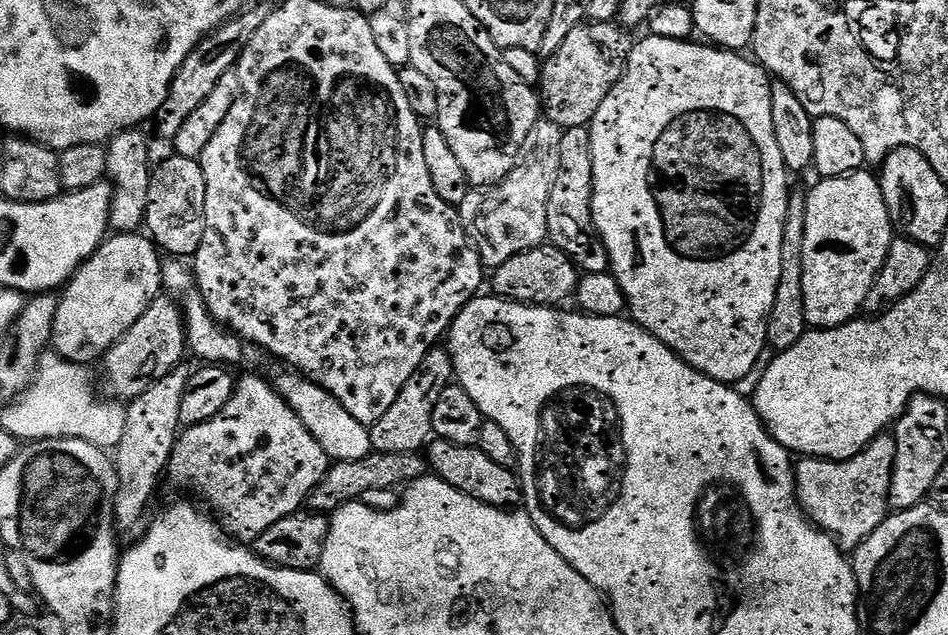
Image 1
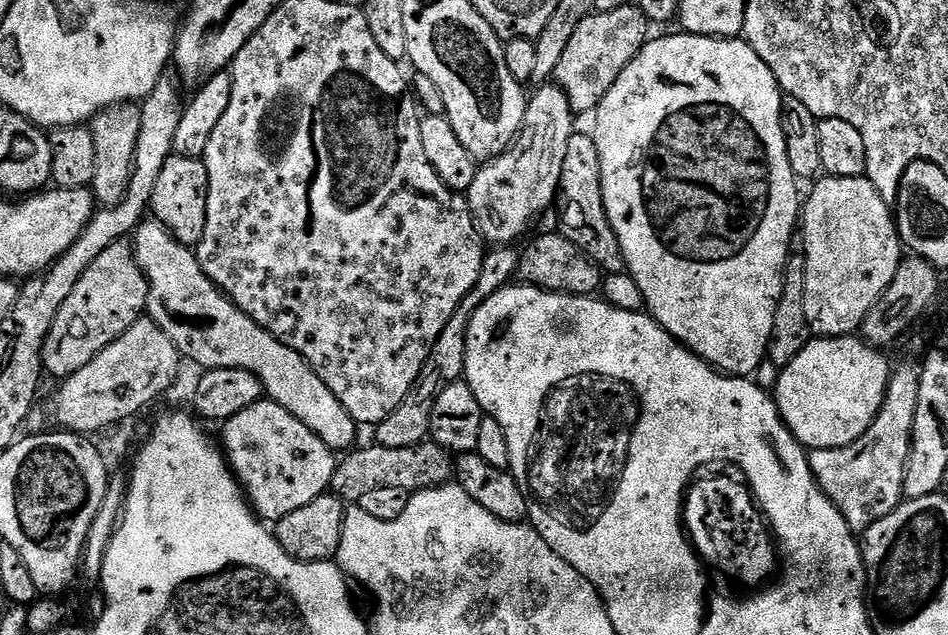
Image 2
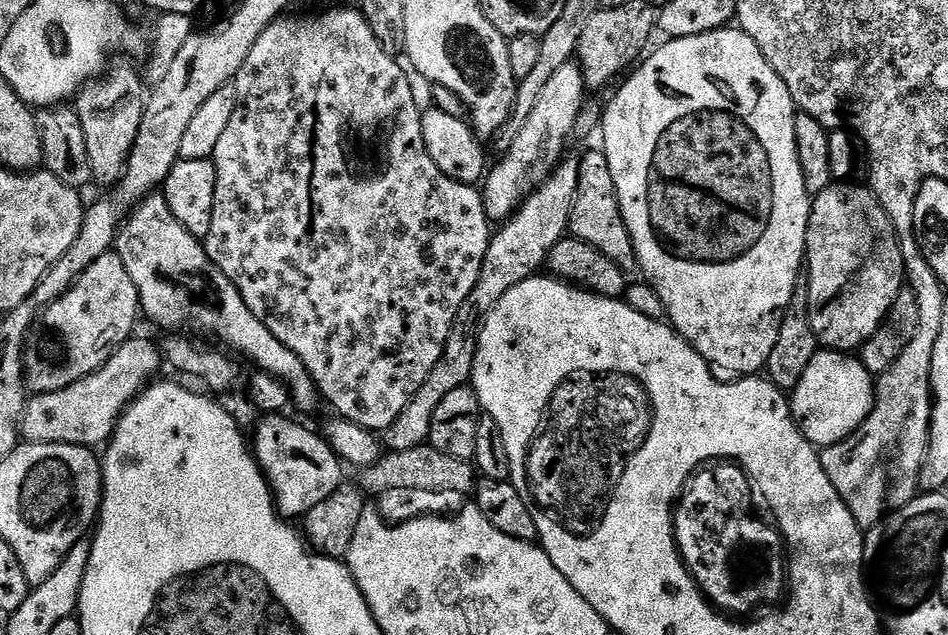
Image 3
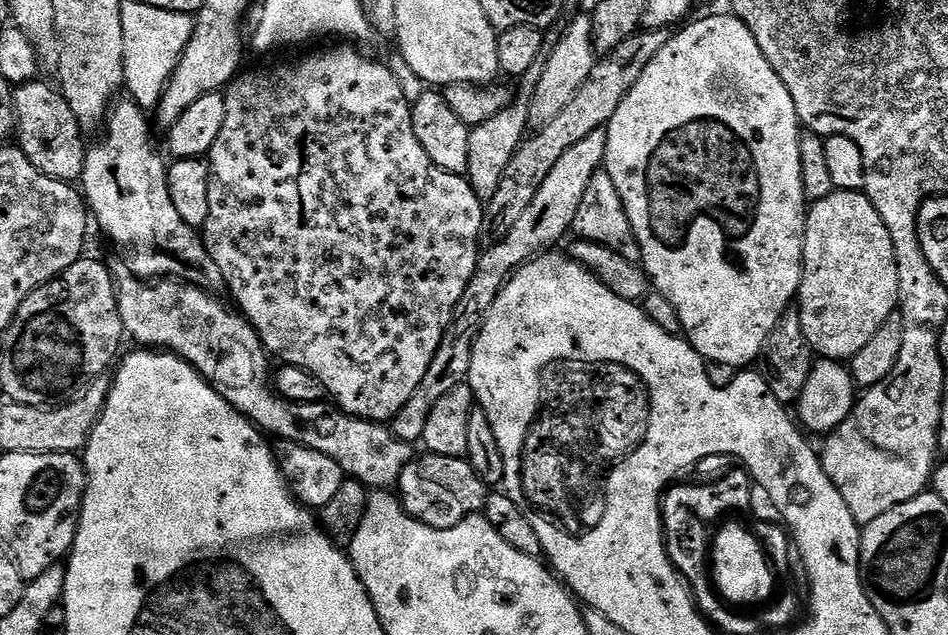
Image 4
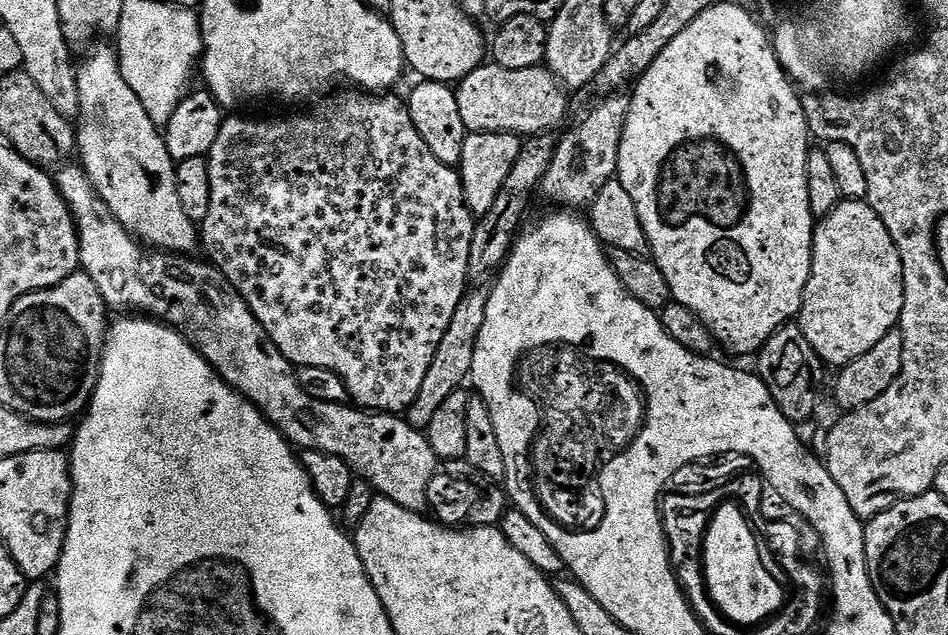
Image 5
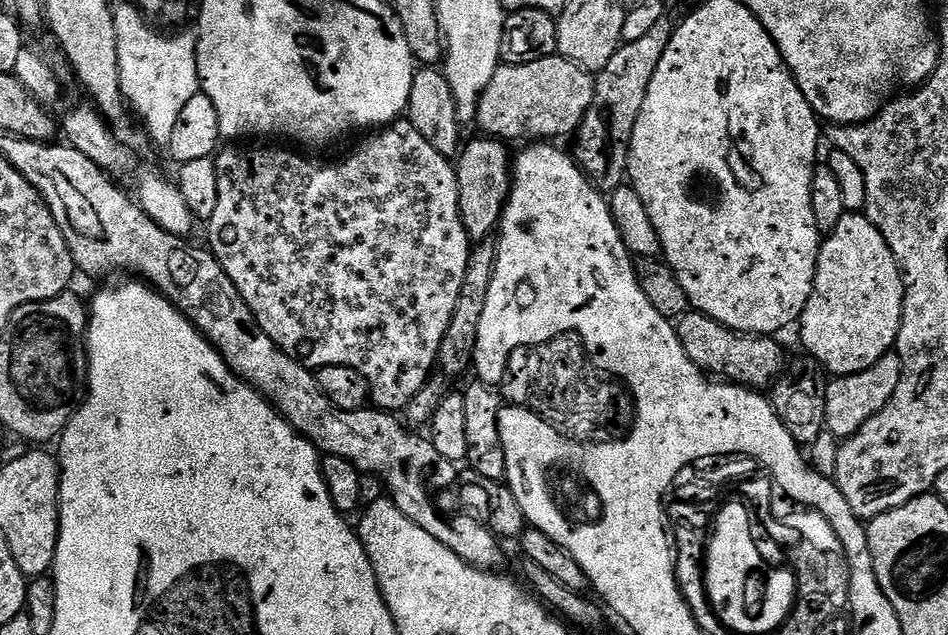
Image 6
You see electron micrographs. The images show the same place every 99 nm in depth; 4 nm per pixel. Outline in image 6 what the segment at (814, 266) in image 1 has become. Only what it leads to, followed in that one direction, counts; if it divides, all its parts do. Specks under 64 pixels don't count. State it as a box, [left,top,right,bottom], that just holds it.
[798,212,904,377]

